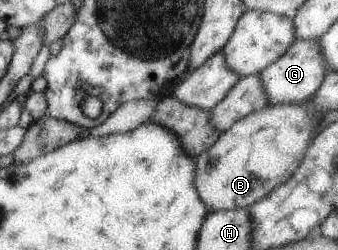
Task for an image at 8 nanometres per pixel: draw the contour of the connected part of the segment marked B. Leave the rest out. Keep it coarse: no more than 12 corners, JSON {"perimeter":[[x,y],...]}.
{"perimeter":[[267,104],[195,159],[207,212],[287,182],[322,117]]}

